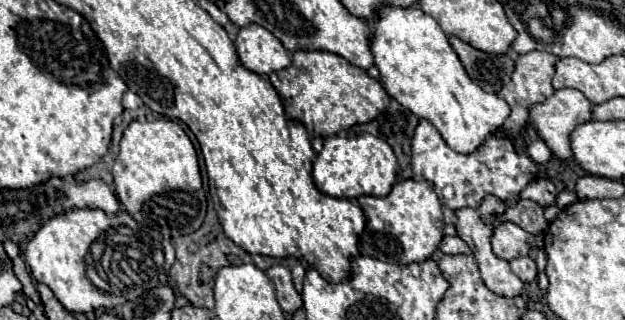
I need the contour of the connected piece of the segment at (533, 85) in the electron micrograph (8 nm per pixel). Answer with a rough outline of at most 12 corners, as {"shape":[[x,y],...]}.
{"shape":[[548,52],[516,58],[498,92],[512,108],[504,128],[520,140],[528,106],[554,94],[558,58]]}

